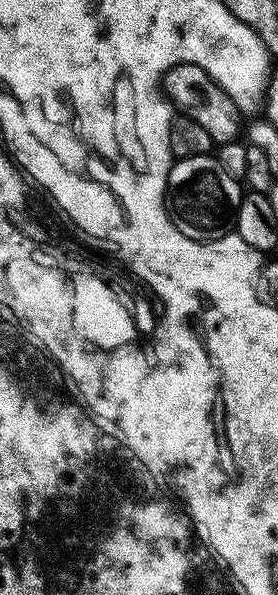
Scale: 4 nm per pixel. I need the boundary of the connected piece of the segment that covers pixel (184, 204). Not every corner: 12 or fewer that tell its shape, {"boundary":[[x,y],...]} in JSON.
{"boundary":[[212,154],[175,159],[168,216],[182,236],[233,233],[241,179]]}

